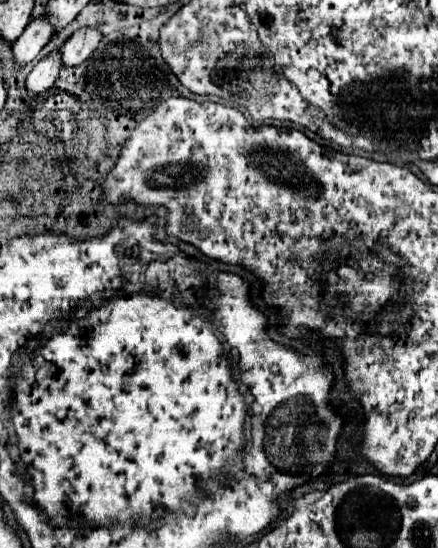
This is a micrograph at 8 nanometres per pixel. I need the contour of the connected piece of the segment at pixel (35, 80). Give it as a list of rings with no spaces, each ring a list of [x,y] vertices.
[[[53,50],[45,58],[41,58],[39,64],[35,64],[35,68],[29,72],[27,82],[25,82],[29,94],[41,94],[49,86],[53,86],[53,82],[55,82],[61,68],[63,68],[61,50]]]

